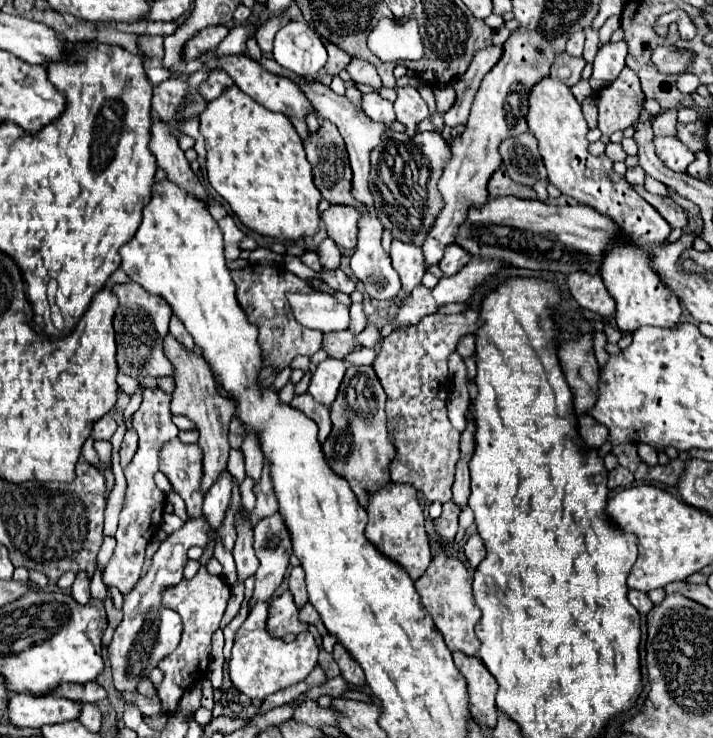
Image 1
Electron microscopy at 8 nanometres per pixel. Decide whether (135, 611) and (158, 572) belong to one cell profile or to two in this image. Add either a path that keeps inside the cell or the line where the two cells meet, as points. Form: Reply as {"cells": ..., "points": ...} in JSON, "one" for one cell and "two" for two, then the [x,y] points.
{"cells":"one","points":[[137,611],[150,596]]}

